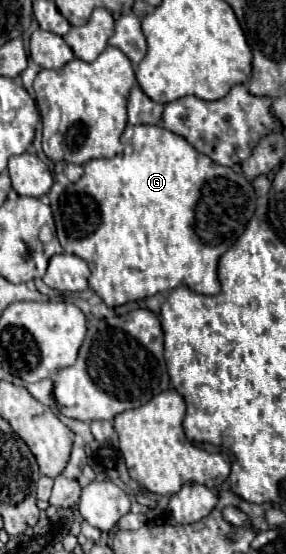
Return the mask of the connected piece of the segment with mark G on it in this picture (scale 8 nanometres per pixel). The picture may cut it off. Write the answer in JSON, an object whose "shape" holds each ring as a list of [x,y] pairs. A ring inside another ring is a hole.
{"shape":[[[127,125],[121,141],[125,145],[125,151],[121,155],[115,155],[113,159],[93,159],[93,161],[85,163],[83,165],[85,167],[83,177],[65,189],[65,193],[61,197],[63,211],[61,211],[61,207],[55,211],[57,235],[59,235],[63,251],[73,253],[73,255],[87,261],[87,265],[91,269],[89,287],[105,301],[107,307],[117,307],[117,305],[123,305],[129,301],[145,299],[145,297],[151,297],[155,293],[171,291],[171,289],[181,287],[181,285],[187,285],[189,289],[193,289],[195,293],[201,293],[201,295],[217,295],[221,291],[221,283],[217,279],[219,257],[245,231],[245,225],[249,223],[249,219],[253,217],[253,211],[255,211],[255,193],[253,193],[251,181],[247,181],[241,173],[235,173],[231,167],[217,165],[215,161],[211,161],[203,153],[197,153],[193,149],[193,145],[189,145],[181,135],[175,135],[175,133],[171,133],[159,125]]]}

